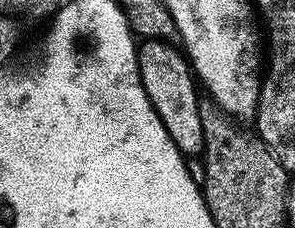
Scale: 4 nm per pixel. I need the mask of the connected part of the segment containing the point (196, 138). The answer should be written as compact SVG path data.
M143 40L138 45L138 74L156 115L160 115L160 123L164 123L168 135L172 135L172 143L176 143L184 155L198 155L204 143L198 106L200 89L189 60L179 48L174 47L169 41Z

